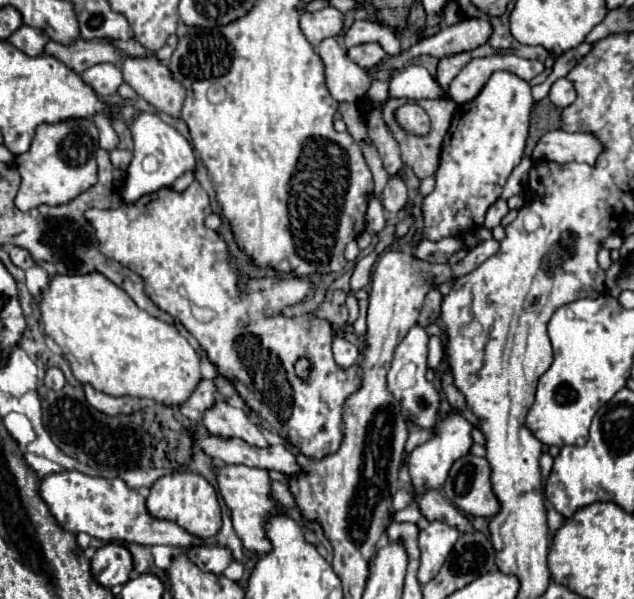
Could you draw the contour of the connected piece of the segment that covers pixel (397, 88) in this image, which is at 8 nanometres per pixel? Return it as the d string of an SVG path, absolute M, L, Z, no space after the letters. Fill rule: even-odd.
M409 65L405 71L399 71L389 81L389 95L391 97L407 97L413 101L419 99L435 99L441 95L441 87L433 83L433 77L425 67Z

